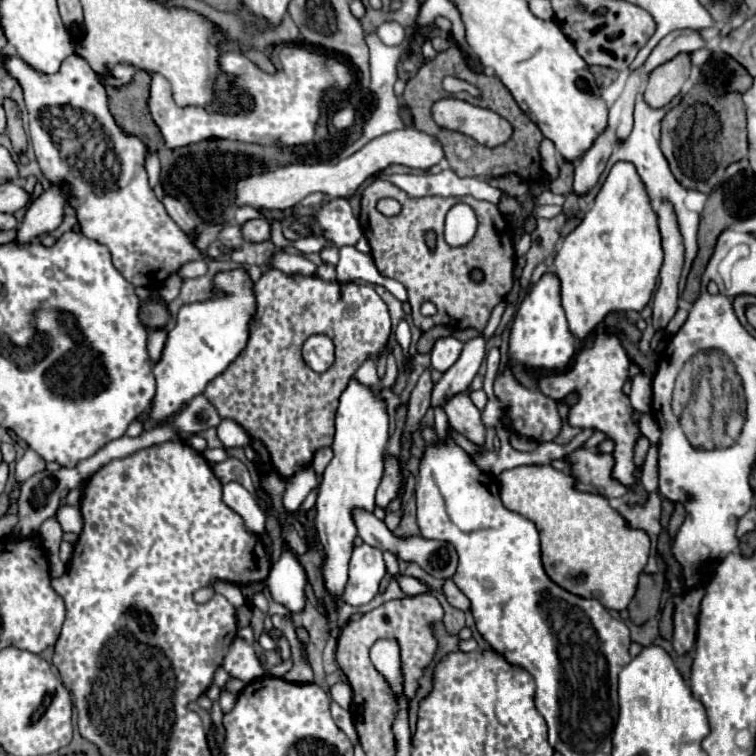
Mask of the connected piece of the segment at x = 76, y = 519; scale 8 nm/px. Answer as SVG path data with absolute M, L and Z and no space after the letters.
M61 504L55 512L57 522L61 524L63 532L72 532L79 535L83 529L83 518L79 508Z

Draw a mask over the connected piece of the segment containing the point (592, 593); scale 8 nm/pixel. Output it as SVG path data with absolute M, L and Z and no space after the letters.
M517 466L499 474L499 490L503 504L531 520L541 534L541 556L543 566L553 582L565 590L595 598L609 610L625 610L635 594L637 578L643 572L649 556L649 538L643 530L627 530L623 526L623 516L609 506L601 494L587 494L577 490L577 480L573 474L559 472L553 466Z

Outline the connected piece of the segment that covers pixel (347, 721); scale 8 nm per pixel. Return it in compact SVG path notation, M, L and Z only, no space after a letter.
M332 701L330 706L331 714L337 726L347 735L353 745L358 741L358 735L353 722L353 715L349 710L341 708Z

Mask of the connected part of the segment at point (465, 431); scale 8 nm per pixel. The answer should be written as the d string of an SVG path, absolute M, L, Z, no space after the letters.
M465 392L447 398L445 412L449 418L449 426L453 426L459 434L467 436L475 444L483 446L485 426L481 424L481 410L471 402Z

